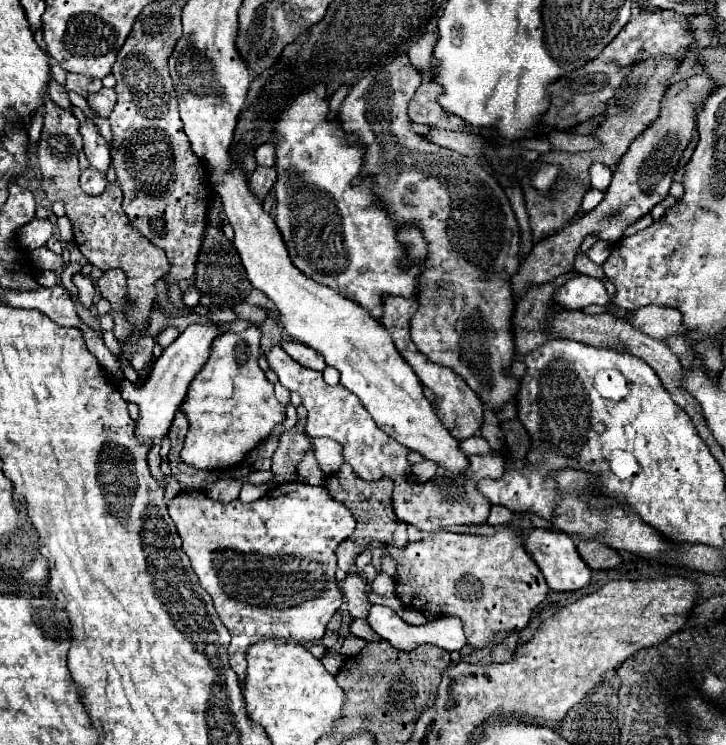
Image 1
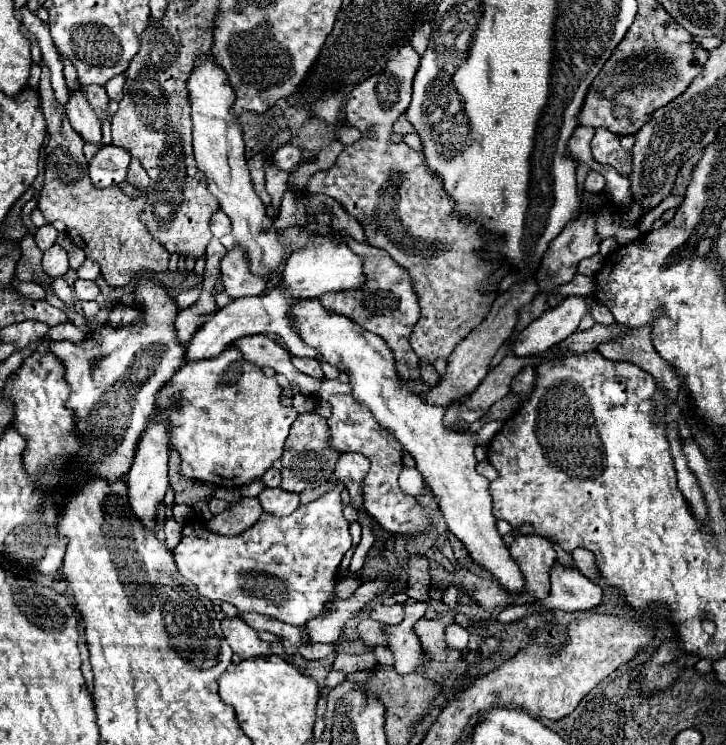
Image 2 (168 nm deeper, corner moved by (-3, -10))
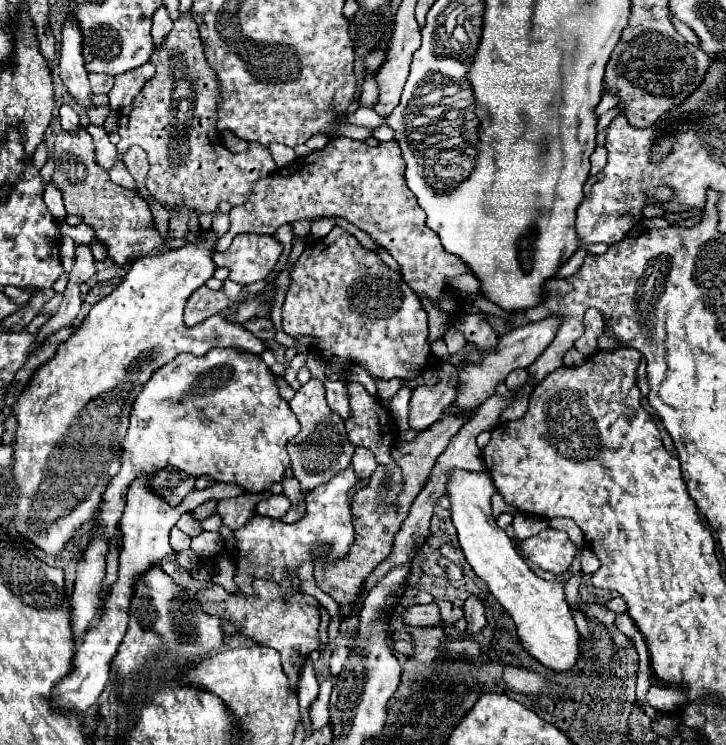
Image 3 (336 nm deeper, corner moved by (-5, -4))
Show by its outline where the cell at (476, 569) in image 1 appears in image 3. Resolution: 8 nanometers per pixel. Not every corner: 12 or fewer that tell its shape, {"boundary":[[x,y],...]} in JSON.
{"boundary":[[553,528],[525,540],[533,564],[561,576],[577,554],[569,536]]}

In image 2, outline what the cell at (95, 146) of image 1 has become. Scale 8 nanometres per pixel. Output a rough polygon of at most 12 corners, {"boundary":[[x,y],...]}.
{"boundary":[[79,88],[67,102],[71,126],[101,144],[101,122]]}

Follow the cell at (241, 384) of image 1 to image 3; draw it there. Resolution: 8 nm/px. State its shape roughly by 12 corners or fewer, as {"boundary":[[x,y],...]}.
{"boundary":[[179,354],[133,400],[77,564],[97,616],[129,486],[171,466],[259,494],[299,432],[267,364]]}

